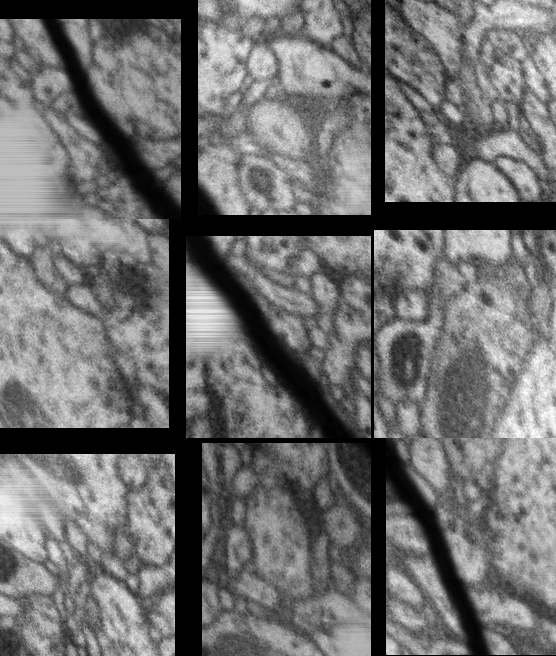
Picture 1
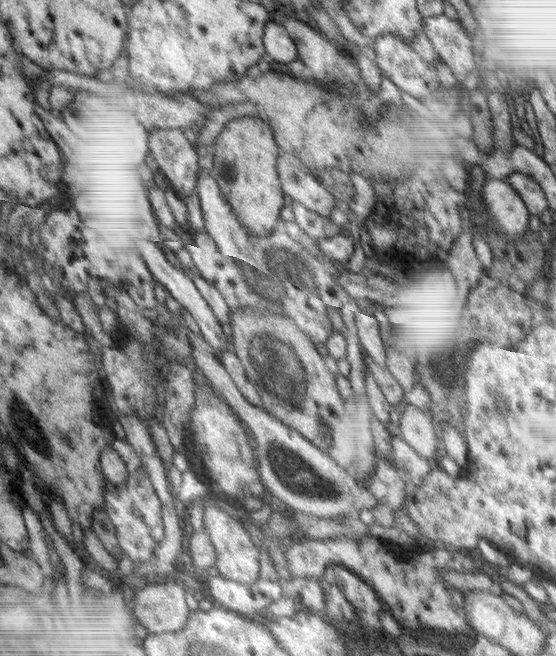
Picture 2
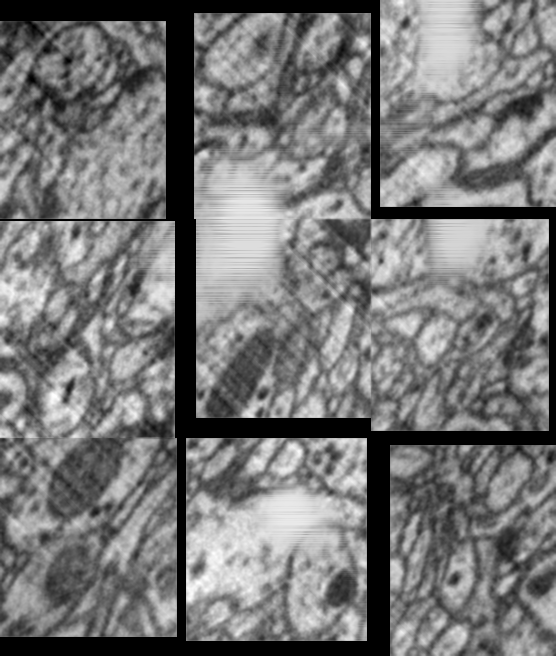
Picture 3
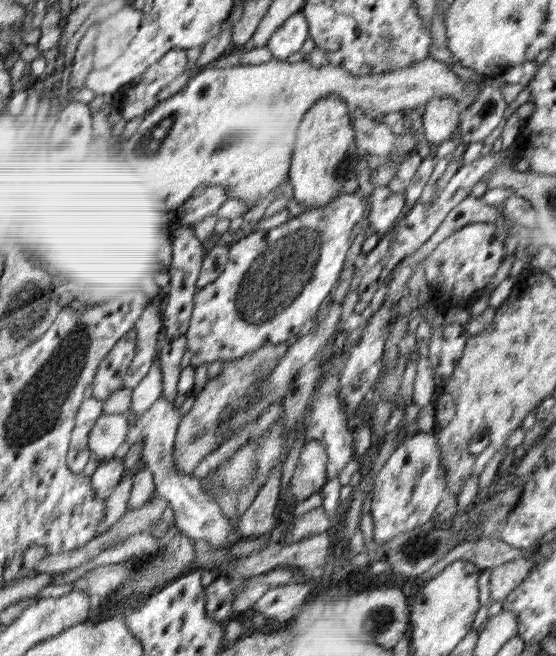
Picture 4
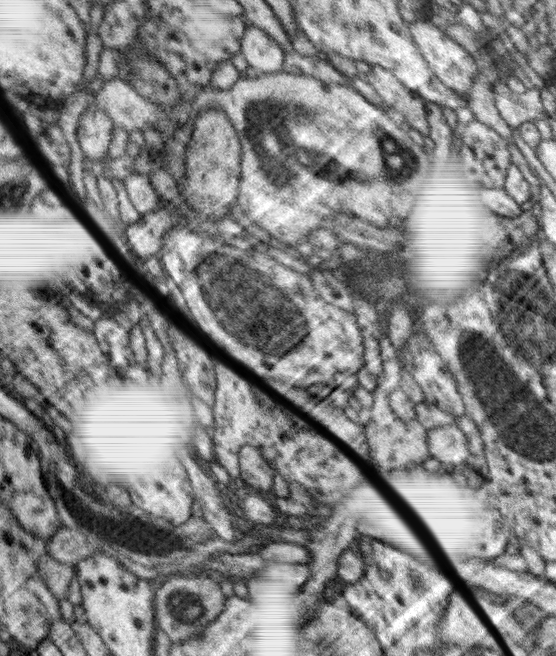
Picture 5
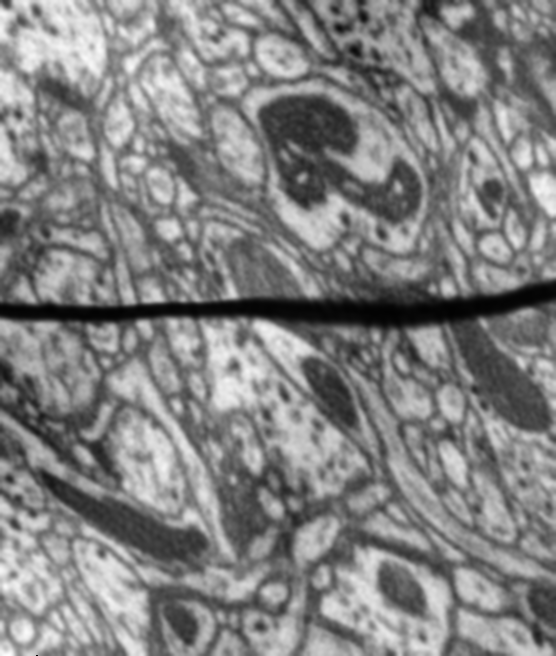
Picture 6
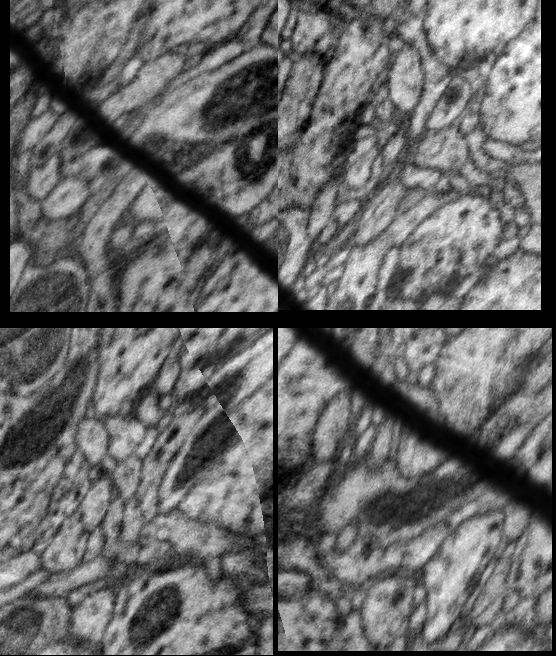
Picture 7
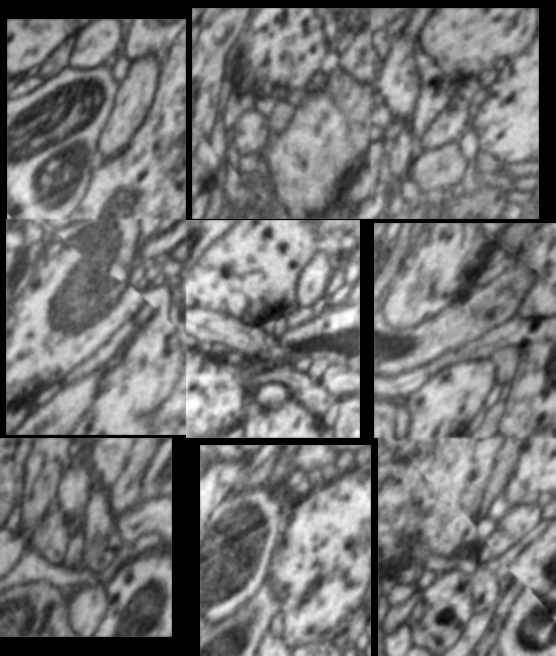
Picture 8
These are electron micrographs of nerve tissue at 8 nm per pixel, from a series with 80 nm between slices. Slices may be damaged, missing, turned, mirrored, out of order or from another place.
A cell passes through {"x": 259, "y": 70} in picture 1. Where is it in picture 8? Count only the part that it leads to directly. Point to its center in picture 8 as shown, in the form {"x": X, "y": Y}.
{"x": 97, "y": 41}

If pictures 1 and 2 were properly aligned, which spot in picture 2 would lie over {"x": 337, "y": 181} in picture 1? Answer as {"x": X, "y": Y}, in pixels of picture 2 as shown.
{"x": 360, "y": 185}

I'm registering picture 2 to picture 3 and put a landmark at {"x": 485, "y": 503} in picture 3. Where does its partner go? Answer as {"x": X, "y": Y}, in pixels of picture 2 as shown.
{"x": 476, "y": 63}

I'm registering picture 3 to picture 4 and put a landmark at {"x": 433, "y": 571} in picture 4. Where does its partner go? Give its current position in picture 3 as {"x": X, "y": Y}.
{"x": 51, "y": 354}

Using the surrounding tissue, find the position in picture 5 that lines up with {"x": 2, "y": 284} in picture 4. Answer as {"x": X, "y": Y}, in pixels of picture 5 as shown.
{"x": 546, "y": 280}

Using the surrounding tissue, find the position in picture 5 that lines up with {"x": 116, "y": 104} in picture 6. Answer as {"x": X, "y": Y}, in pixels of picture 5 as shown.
{"x": 95, "y": 103}

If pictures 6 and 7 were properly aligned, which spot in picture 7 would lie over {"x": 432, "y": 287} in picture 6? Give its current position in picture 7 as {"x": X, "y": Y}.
{"x": 148, "y": 227}

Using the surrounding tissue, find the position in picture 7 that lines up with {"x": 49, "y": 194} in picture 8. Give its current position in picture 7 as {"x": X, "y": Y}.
{"x": 246, "y": 173}

